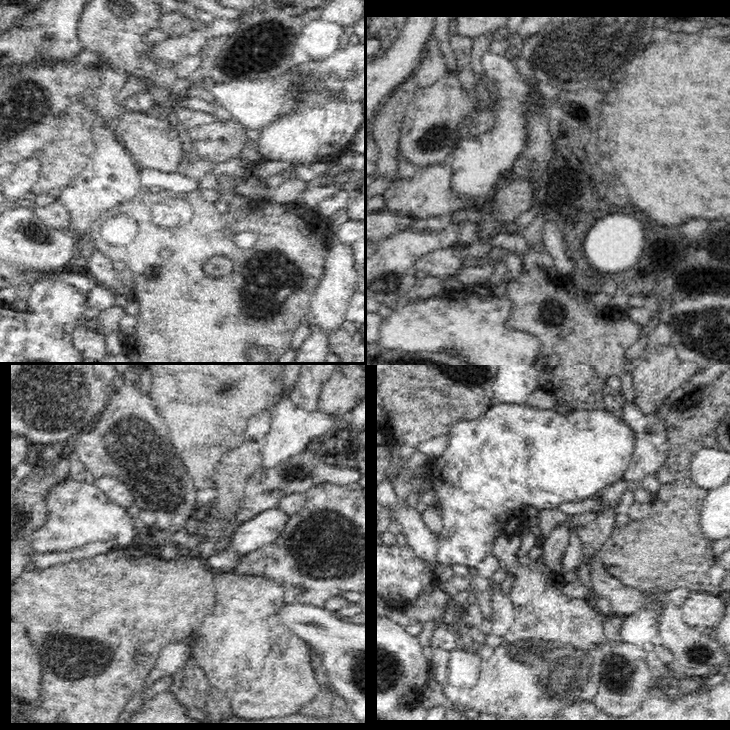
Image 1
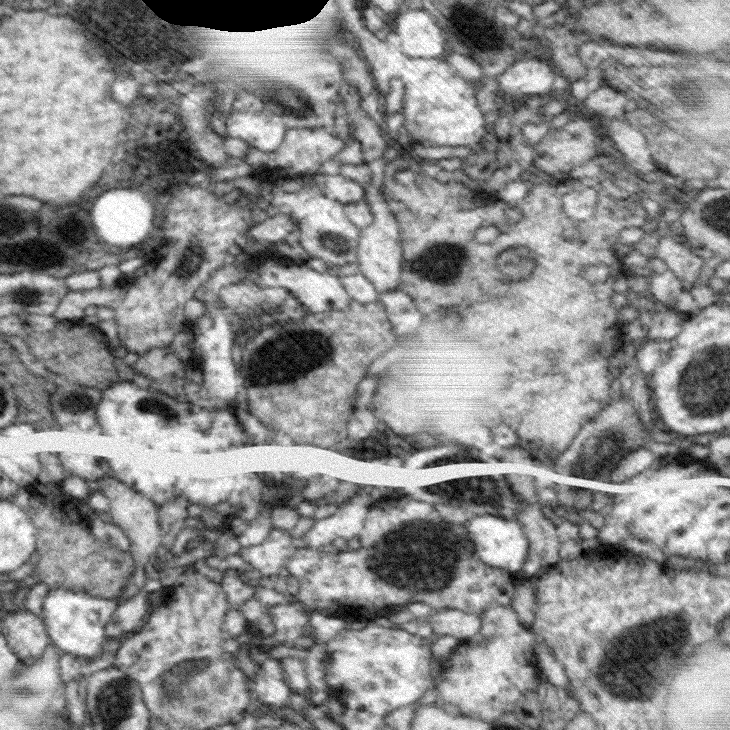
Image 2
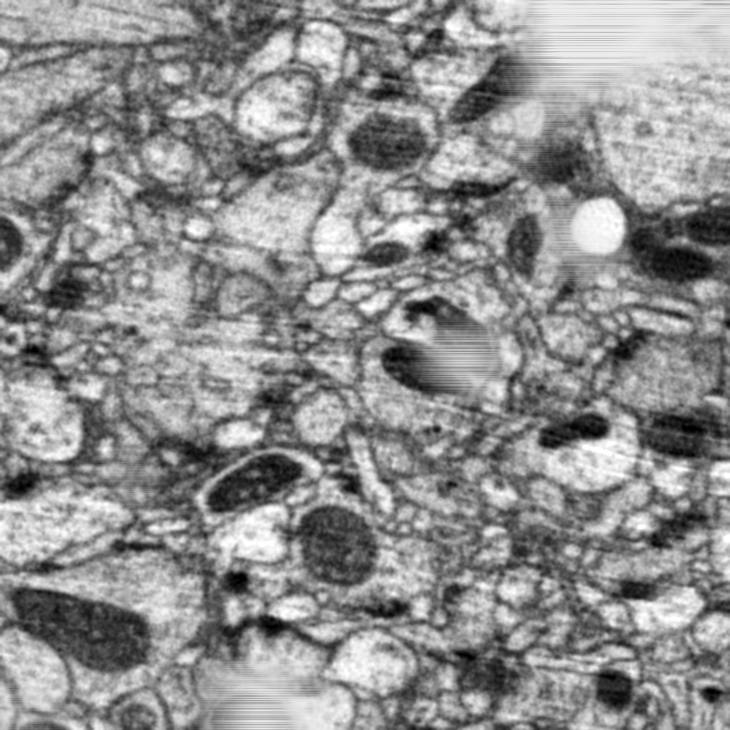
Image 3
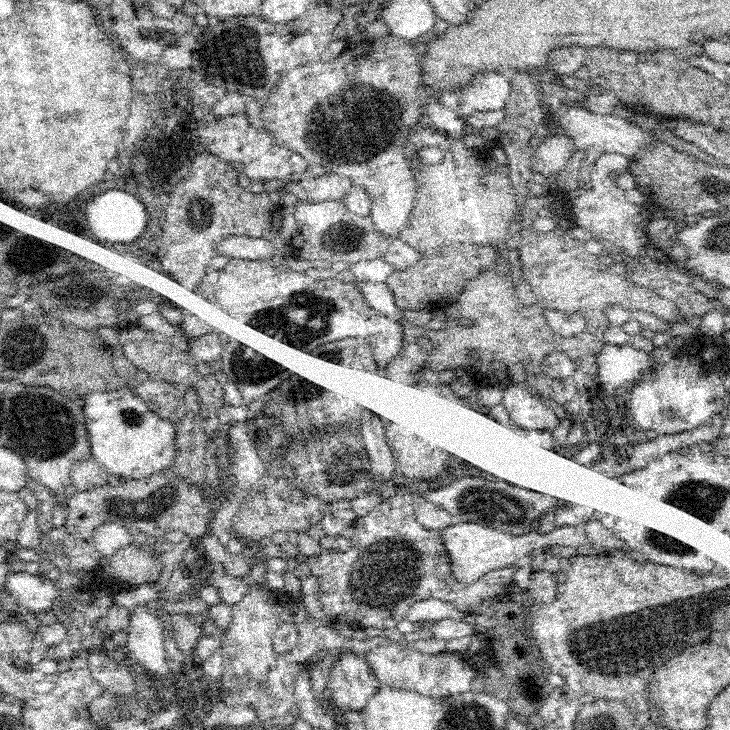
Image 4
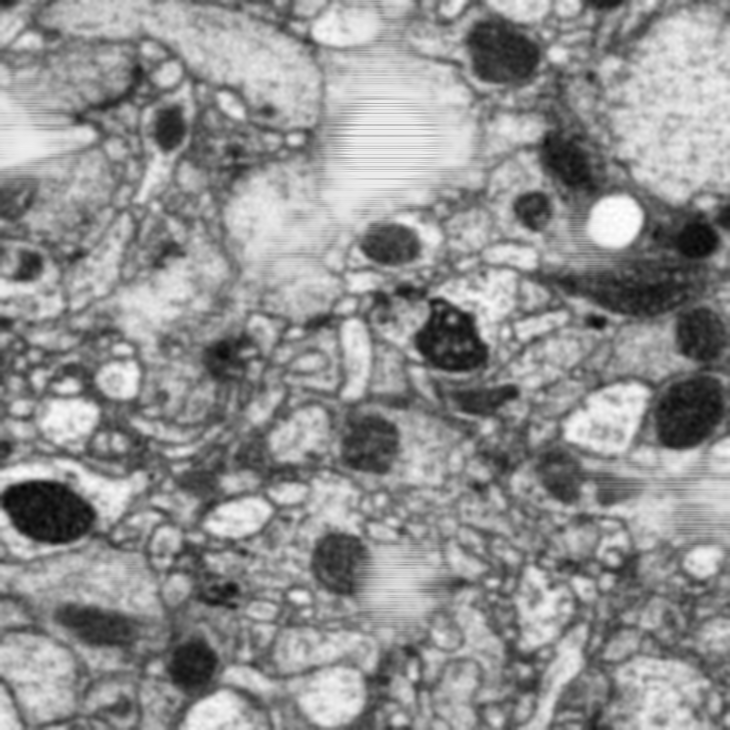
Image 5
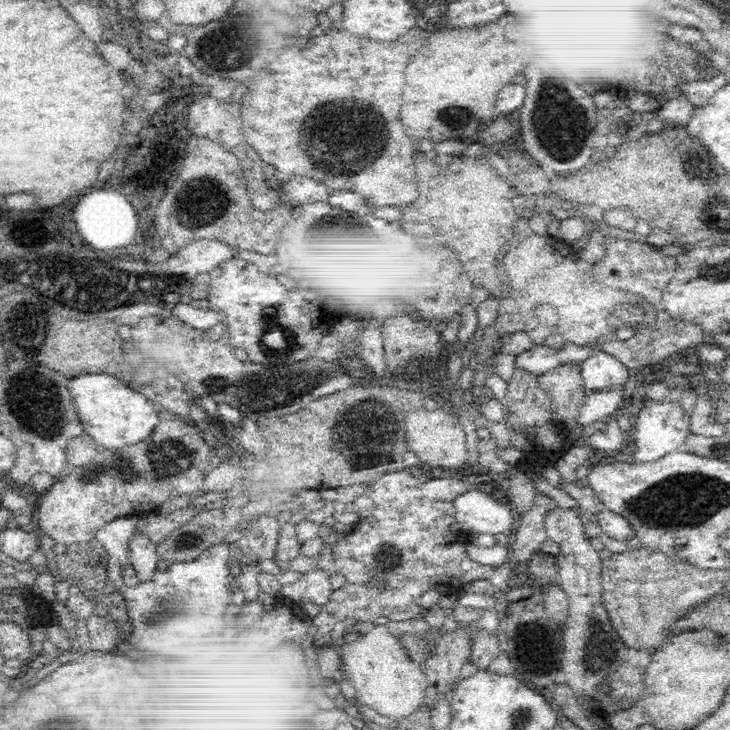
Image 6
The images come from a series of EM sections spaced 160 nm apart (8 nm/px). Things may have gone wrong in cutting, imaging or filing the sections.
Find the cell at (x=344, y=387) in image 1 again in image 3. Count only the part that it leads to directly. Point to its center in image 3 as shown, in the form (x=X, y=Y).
(x=320, y=419)

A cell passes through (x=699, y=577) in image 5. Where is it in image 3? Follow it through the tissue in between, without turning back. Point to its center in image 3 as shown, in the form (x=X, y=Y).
(x=672, y=612)

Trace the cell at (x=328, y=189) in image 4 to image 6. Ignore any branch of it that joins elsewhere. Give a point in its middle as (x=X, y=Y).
(x=301, y=190)

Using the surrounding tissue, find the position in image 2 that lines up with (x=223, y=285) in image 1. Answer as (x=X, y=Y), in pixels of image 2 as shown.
(x=501, y=280)

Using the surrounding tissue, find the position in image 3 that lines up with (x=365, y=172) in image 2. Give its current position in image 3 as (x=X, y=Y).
(x=362, y=187)

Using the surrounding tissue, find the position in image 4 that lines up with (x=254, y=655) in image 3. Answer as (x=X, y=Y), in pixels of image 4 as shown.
(x=470, y=677)

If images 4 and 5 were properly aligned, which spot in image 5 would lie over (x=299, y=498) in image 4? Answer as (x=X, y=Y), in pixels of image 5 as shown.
(x=426, y=490)

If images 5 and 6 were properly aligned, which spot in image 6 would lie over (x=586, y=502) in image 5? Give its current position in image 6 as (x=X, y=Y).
(x=143, y=502)

